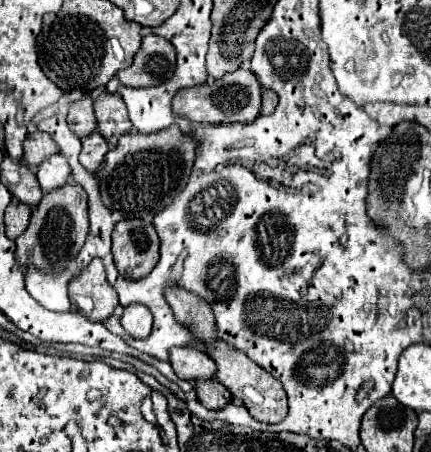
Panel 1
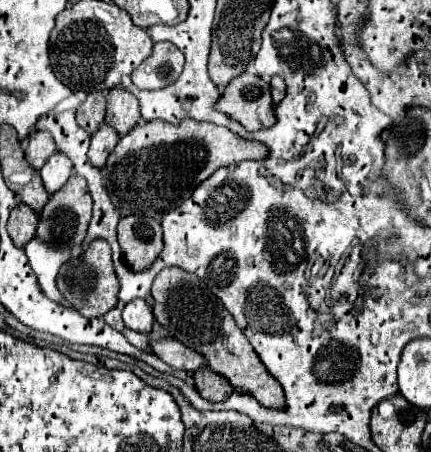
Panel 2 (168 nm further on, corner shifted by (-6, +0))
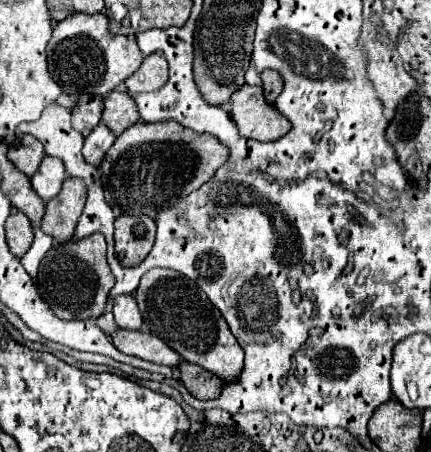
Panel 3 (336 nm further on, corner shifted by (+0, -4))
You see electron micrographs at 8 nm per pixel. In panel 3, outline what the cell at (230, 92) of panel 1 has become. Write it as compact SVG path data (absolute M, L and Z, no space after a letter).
M245 84L241 90L237 90L231 98L231 116L237 122L239 134L245 138L253 138L259 142L273 142L279 140L289 132L289 120L271 104L265 102L263 98L263 88L261 86L249 86Z

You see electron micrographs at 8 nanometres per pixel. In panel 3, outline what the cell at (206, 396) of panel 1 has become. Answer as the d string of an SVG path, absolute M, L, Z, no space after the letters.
M185 360L179 362L181 382L191 392L191 396L199 400L213 400L223 390L223 380L207 372L205 368L197 368L195 364L189 364Z

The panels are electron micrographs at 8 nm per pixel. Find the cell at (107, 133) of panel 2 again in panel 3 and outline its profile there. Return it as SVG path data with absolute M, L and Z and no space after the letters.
M99 122L97 128L93 128L93 132L85 138L85 146L83 146L83 158L93 164L99 166L105 152L111 148L111 144L115 142L115 134L103 124Z

